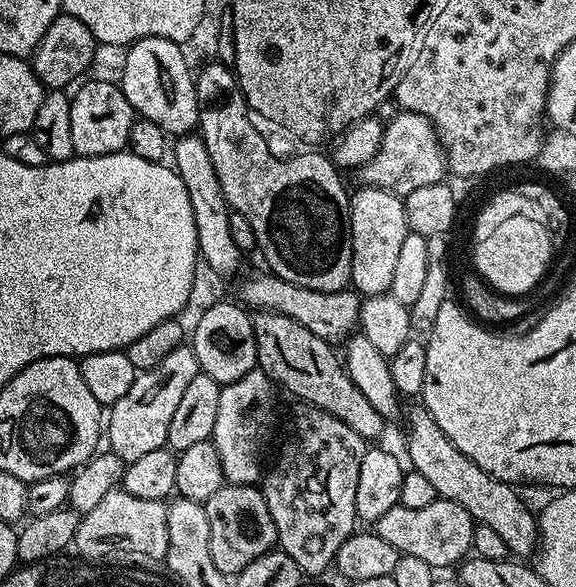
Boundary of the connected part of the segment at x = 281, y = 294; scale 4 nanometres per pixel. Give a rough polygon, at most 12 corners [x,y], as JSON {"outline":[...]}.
{"outline":[[270,272],[238,300],[297,319],[315,337],[346,342],[359,329],[360,294],[322,293]]}

